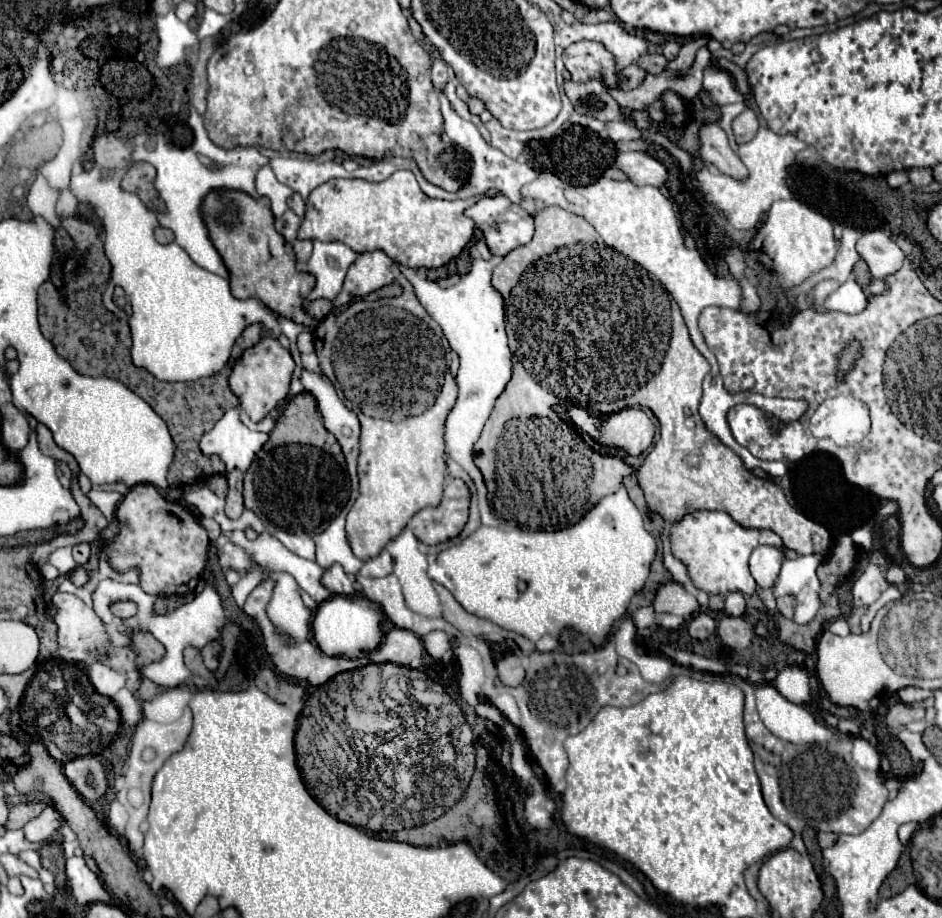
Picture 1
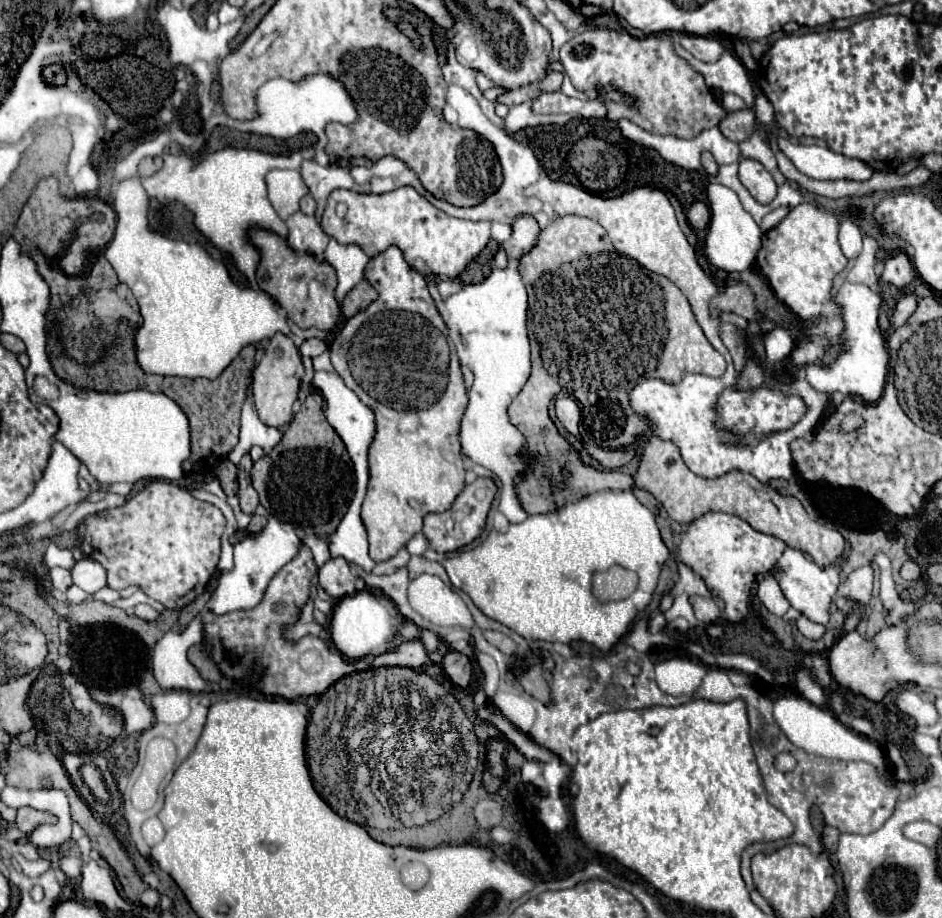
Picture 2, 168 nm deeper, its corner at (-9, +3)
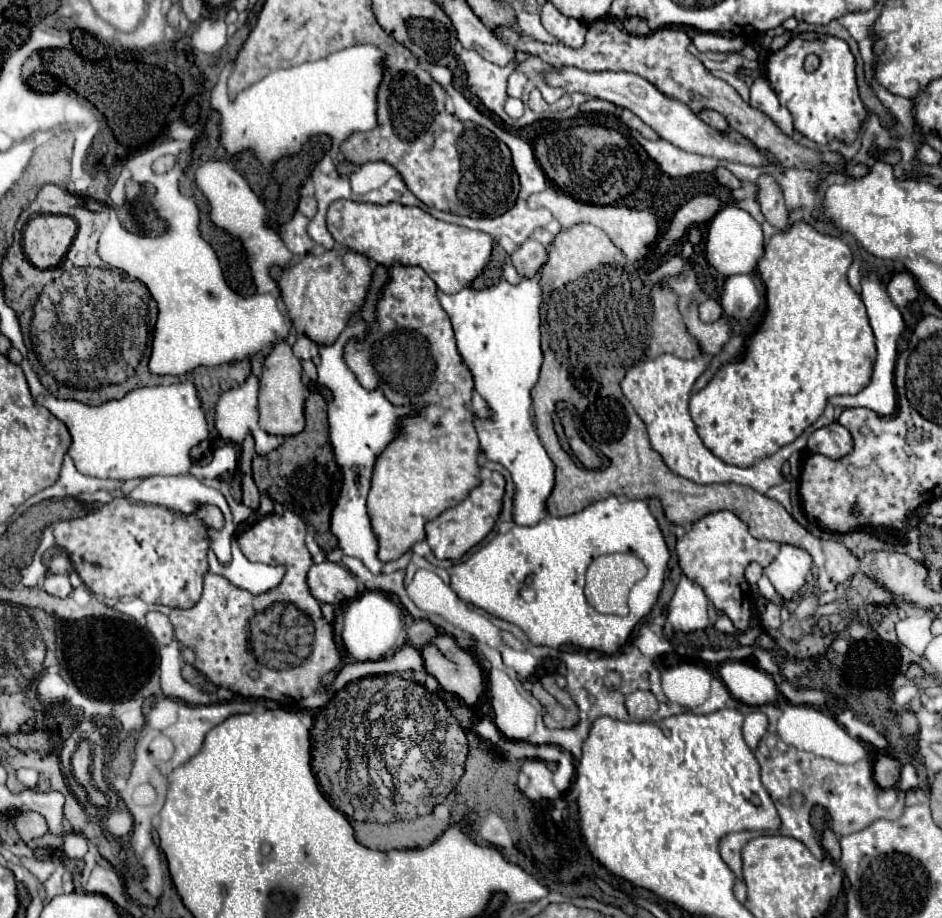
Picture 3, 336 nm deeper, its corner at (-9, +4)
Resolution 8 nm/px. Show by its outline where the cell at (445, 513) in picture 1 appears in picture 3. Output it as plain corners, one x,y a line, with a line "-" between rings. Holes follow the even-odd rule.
493,471
493,475
485,481
481,481
481,485
475,487
465,501
461,501
459,505
451,507
451,509
445,509
437,519
429,521
425,525
425,531
427,531
427,543
429,543
431,551
435,553
435,557
457,561
471,547
475,547
479,541
483,541
491,533
491,529
501,513
503,495
505,495
505,479
501,473

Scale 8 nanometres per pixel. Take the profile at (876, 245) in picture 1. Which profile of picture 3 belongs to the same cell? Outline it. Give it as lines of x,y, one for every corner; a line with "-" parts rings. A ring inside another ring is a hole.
897,273
889,285
887,285
887,293
891,295
891,299
895,301
895,305
899,309
907,307
911,301
917,299
919,295
919,289
917,289
917,283
915,279
909,275
909,273

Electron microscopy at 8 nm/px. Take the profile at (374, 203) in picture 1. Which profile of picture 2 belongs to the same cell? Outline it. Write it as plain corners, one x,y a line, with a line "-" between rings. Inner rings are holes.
401,186
385,194
361,194
353,190
333,190
329,194
321,228
327,236
343,244
357,244
367,256
375,256
389,246
399,246
405,254
405,262
419,274
429,276
459,276
465,266
487,246
491,234
491,222
471,222
445,214
435,208
413,186
-
345,204
345,216
337,214
337,206

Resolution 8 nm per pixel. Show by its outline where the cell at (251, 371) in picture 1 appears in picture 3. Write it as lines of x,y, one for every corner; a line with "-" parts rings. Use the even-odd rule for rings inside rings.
281,341
263,361
261,387
259,387
259,425
269,435
297,435
305,429
303,403
305,403
305,385
301,381
301,361
293,355
291,347

